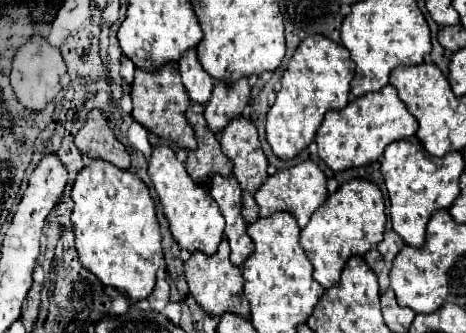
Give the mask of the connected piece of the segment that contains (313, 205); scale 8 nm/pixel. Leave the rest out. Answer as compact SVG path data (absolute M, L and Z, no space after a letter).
M304 160L296 166L278 170L276 174L268 176L266 182L256 192L256 202L260 206L260 216L270 216L280 210L288 210L298 220L300 228L304 228L312 216L312 212L328 198L326 190L326 176L314 160Z

